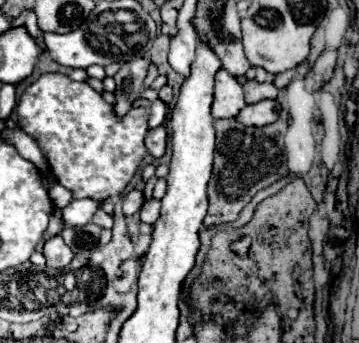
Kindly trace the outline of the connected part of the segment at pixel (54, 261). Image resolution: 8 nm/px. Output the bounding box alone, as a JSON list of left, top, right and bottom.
[44,235,74,269]

